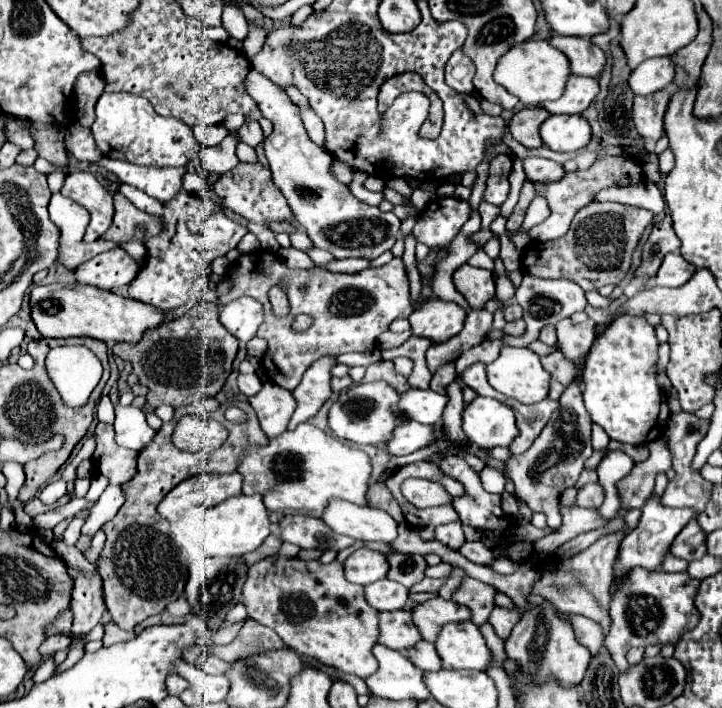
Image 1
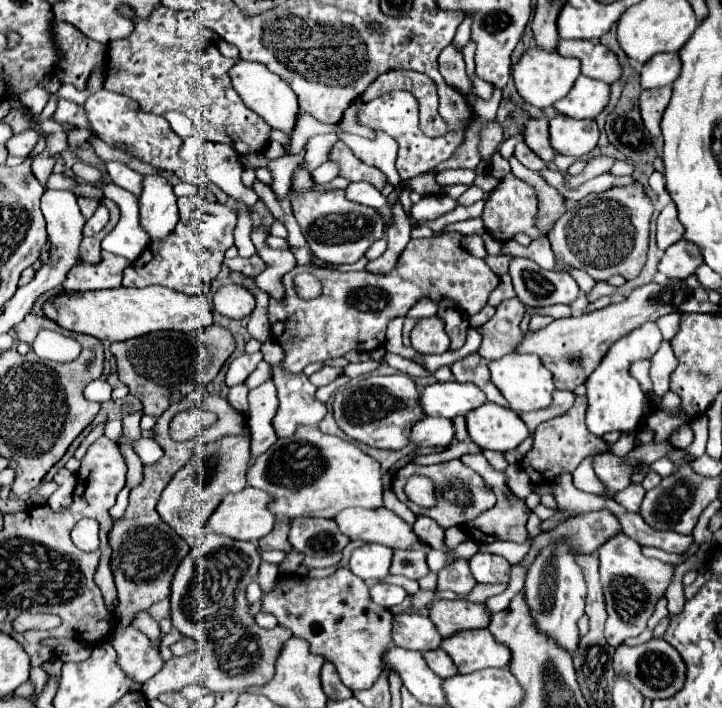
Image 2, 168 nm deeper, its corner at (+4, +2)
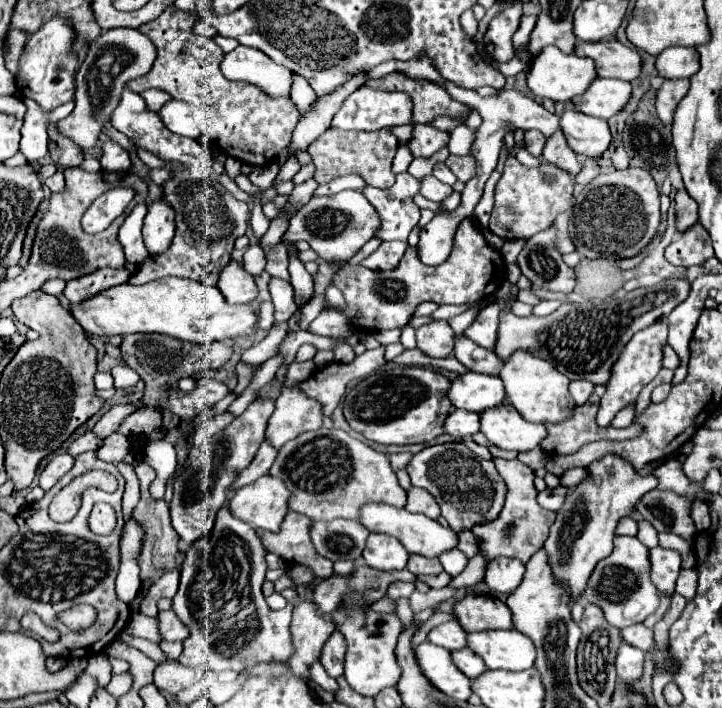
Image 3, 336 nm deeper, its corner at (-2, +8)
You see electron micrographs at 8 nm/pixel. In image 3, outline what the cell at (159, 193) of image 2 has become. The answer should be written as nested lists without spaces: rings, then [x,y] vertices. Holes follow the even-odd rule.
[[[159,198],[149,206],[149,212],[145,216],[143,242],[149,254],[155,256],[169,248],[173,236],[175,236],[175,212],[173,208],[169,208],[169,204],[165,204],[163,198]]]

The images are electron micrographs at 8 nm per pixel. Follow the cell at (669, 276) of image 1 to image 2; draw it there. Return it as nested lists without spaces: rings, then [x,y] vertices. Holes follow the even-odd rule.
[[[679,240],[665,250],[659,262],[659,272],[669,278],[687,278],[697,270],[699,264],[703,264],[699,246],[689,240]]]

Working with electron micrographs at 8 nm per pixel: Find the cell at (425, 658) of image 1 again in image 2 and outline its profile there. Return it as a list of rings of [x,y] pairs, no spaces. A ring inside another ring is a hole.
[[[431,650],[425,654],[427,664],[431,664],[431,670],[435,674],[439,674],[441,678],[451,678],[455,674],[459,674],[457,666],[453,664],[453,660],[449,658],[449,654],[445,650]]]

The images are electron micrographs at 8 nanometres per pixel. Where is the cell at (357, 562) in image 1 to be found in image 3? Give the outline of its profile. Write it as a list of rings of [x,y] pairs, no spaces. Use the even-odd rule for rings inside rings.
[[[371,534],[367,538],[363,558],[367,566],[375,570],[403,570],[409,560],[409,552],[393,536]]]

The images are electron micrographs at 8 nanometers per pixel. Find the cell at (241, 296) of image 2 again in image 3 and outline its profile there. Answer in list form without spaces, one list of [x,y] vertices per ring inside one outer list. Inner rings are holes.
[[[229,262],[219,278],[217,288],[229,304],[249,304],[257,298],[257,286],[253,276],[249,276],[237,262]]]

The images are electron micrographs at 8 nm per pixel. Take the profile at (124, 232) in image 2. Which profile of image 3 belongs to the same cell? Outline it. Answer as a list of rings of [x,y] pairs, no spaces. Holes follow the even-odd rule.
[[[107,142],[103,146],[101,170],[105,170],[105,172],[129,172],[129,168],[131,168],[129,154],[117,142]]]

